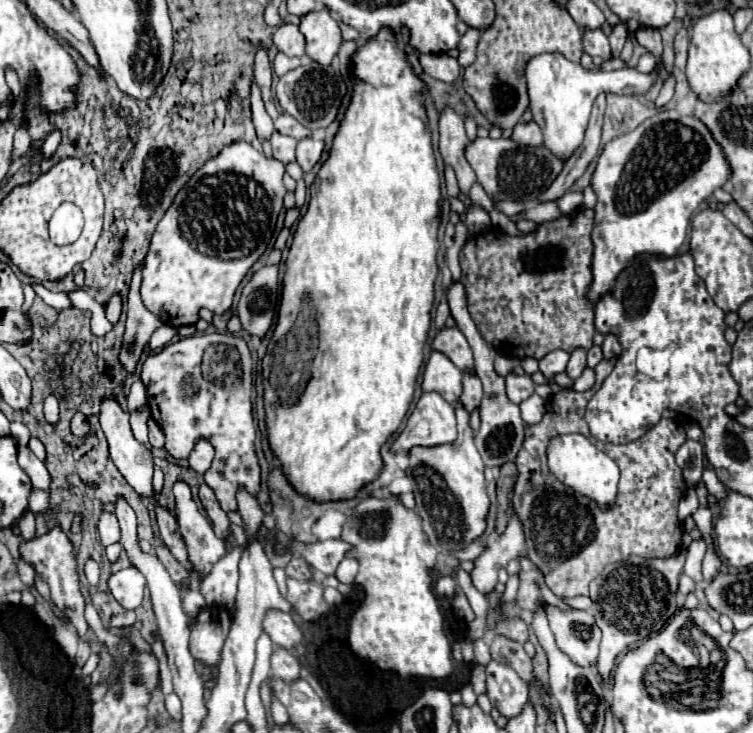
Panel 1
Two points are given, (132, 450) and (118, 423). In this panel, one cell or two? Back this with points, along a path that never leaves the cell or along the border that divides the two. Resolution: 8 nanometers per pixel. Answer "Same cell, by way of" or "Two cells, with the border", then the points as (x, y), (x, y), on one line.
Same cell, by way of (124, 437)

